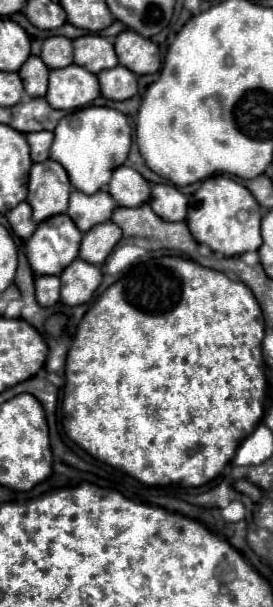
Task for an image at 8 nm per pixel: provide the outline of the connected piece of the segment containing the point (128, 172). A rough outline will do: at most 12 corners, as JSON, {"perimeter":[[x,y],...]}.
{"perimeter":[[133,167],[115,169],[107,191],[121,207],[149,201],[151,185]]}

